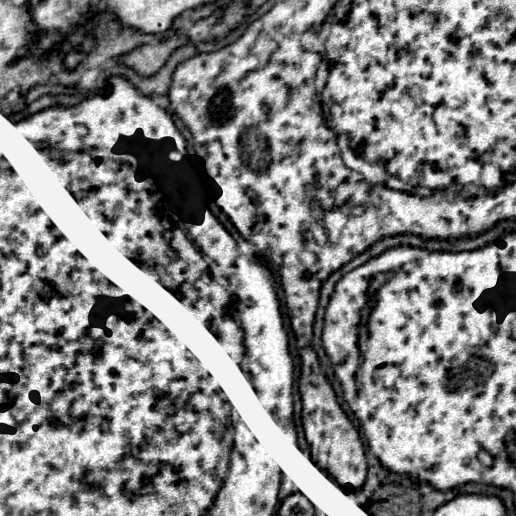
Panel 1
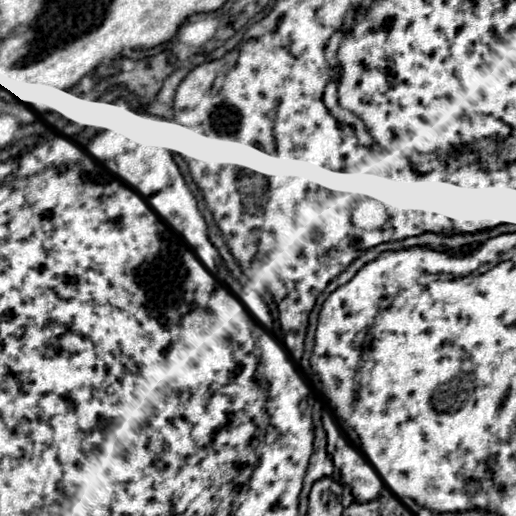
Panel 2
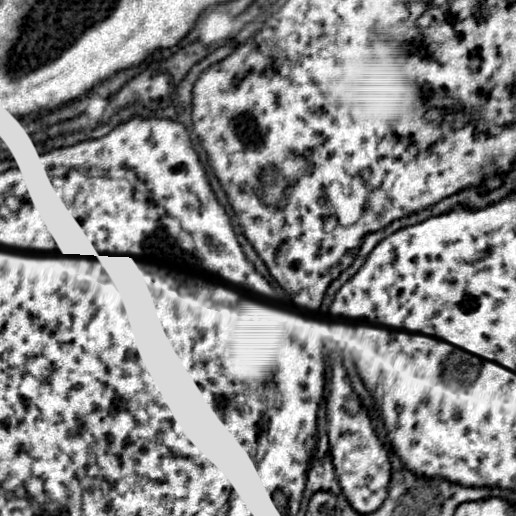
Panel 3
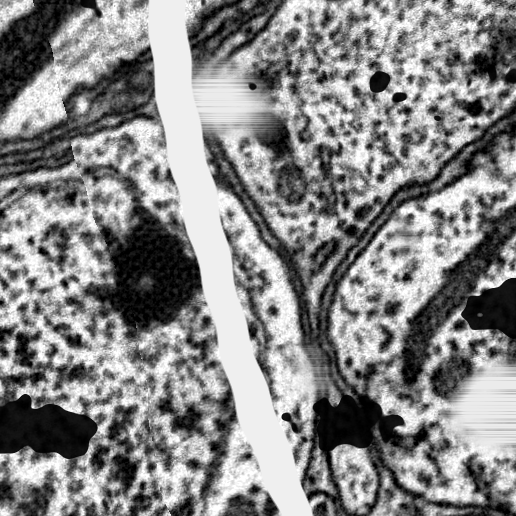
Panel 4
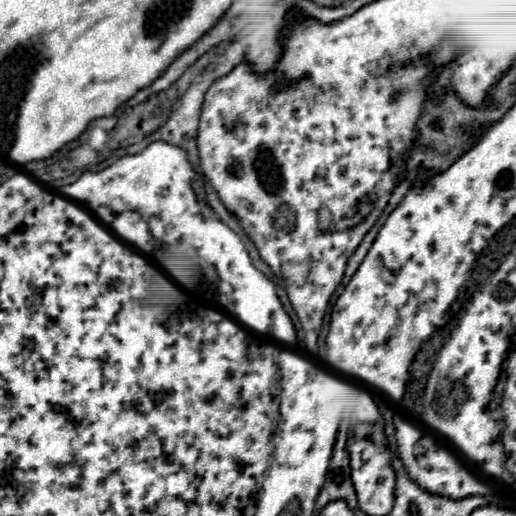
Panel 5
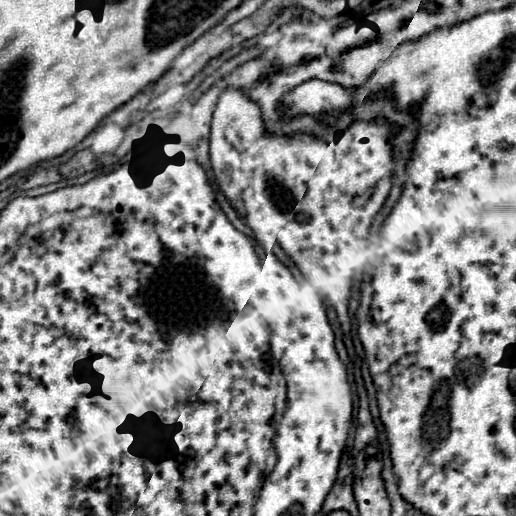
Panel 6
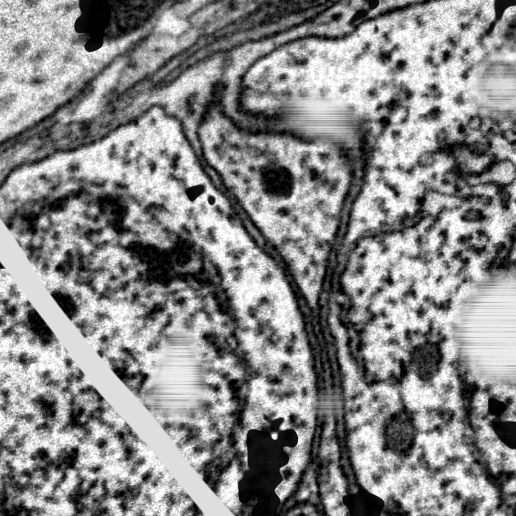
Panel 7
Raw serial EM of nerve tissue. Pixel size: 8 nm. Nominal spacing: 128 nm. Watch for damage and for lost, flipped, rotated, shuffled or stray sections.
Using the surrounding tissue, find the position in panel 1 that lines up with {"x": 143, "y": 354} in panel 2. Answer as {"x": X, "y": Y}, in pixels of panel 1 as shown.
{"x": 124, "y": 353}

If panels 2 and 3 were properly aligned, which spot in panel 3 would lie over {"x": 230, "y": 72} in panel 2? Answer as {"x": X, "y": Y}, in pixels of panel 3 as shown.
{"x": 243, "y": 66}

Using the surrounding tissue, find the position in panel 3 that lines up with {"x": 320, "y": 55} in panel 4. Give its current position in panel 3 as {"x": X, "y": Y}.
{"x": 320, "y": 59}

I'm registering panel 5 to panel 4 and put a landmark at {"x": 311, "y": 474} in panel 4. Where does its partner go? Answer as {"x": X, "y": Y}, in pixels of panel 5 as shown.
{"x": 329, "y": 474}

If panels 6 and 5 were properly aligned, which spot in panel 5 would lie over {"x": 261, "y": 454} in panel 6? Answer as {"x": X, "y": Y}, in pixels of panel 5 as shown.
{"x": 257, "y": 455}

